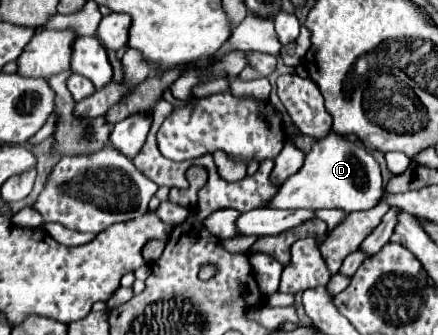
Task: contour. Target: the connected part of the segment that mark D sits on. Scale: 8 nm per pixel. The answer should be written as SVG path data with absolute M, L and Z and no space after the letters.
M333 129L319 139L305 157L303 167L277 191L269 207L275 209L341 209L345 213L373 209L381 199L381 169L375 157L359 143L347 141Z

